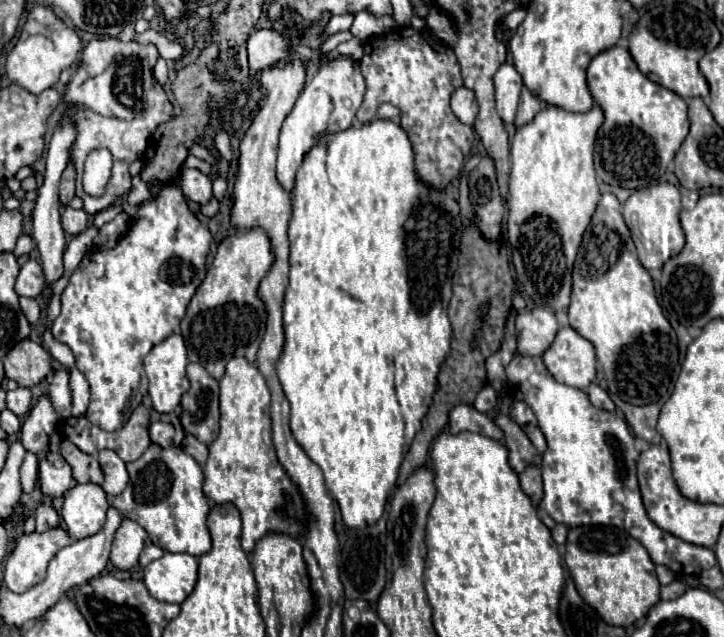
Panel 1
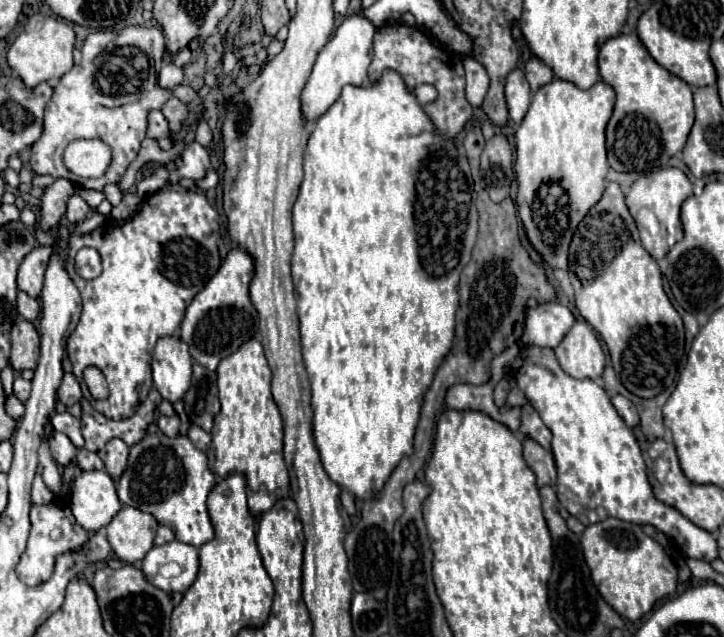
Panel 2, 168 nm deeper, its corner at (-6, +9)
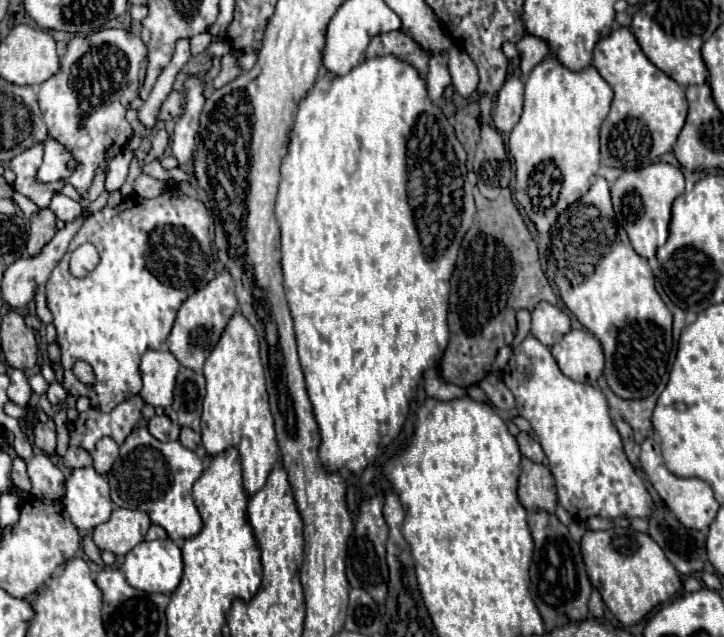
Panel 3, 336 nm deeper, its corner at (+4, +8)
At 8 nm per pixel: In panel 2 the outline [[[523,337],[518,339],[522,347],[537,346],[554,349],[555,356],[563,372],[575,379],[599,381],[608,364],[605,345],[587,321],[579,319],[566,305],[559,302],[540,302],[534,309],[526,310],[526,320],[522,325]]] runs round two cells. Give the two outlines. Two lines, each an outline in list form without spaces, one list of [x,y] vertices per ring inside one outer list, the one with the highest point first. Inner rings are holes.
[[[540,302],[534,309],[526,310],[526,320],[522,325],[523,337],[518,339],[522,347],[537,346],[555,349],[563,341],[565,335],[570,331],[574,321],[578,319],[575,312],[572,312],[566,305],[559,302]]]
[[[579,318],[554,353],[563,372],[575,379],[599,381],[608,364],[605,345],[589,323]]]

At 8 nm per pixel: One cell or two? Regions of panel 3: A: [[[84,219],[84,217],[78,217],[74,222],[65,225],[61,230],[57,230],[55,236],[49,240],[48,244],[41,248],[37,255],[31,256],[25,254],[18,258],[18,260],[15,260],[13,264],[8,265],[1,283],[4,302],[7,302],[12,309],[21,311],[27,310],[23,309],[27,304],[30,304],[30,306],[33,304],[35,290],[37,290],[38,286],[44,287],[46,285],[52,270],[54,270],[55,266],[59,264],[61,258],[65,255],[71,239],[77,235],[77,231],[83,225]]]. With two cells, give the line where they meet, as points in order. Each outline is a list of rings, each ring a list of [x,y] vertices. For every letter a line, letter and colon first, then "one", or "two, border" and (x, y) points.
A: one

